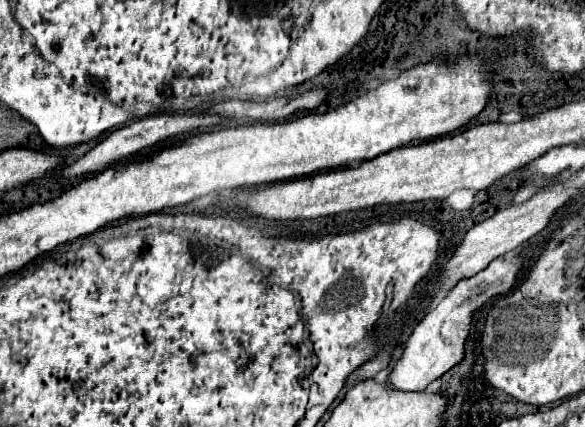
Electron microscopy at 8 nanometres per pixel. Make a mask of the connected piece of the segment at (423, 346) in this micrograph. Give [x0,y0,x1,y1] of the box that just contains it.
[388,252,526,392]

